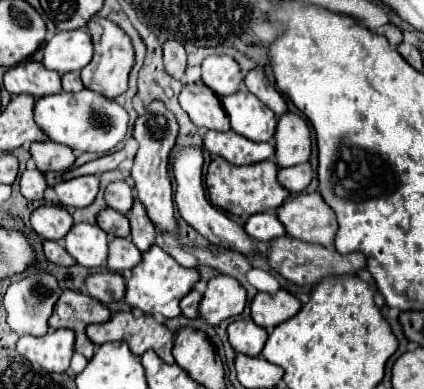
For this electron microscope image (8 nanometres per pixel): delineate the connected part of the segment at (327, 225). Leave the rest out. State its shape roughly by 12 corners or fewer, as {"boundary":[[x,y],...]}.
{"boundary":[[320,192],[298,194],[278,210],[286,234],[332,246],[334,210]]}

